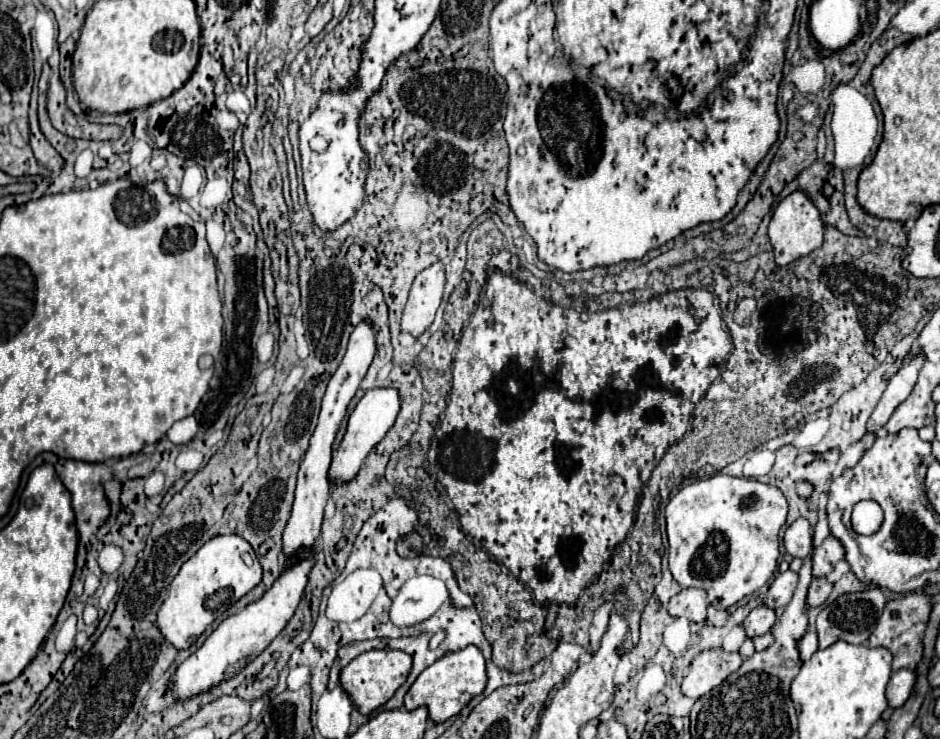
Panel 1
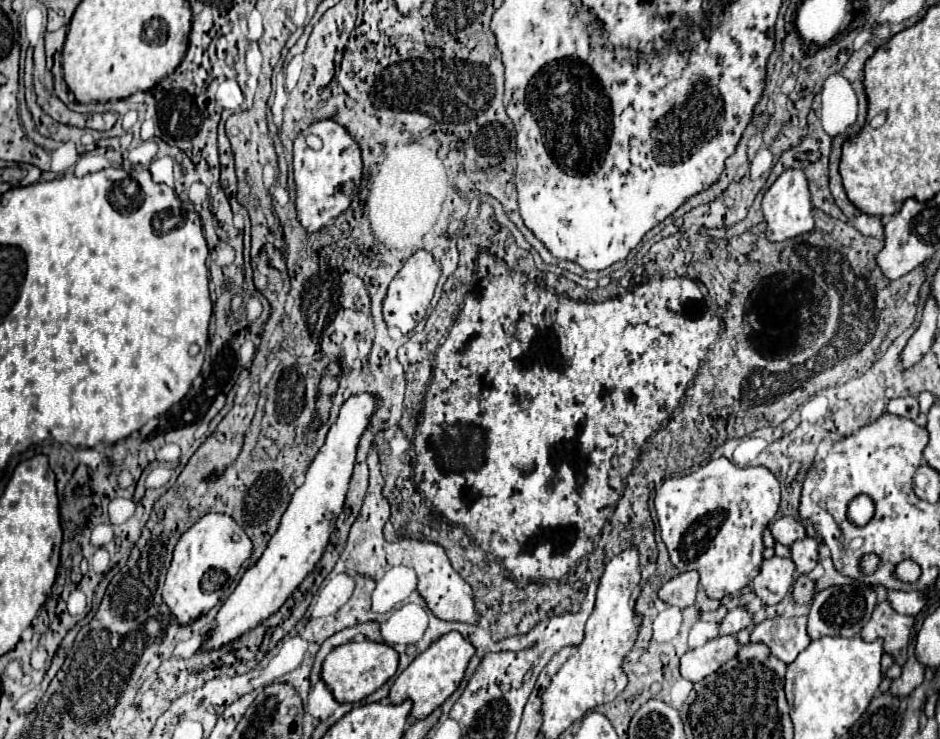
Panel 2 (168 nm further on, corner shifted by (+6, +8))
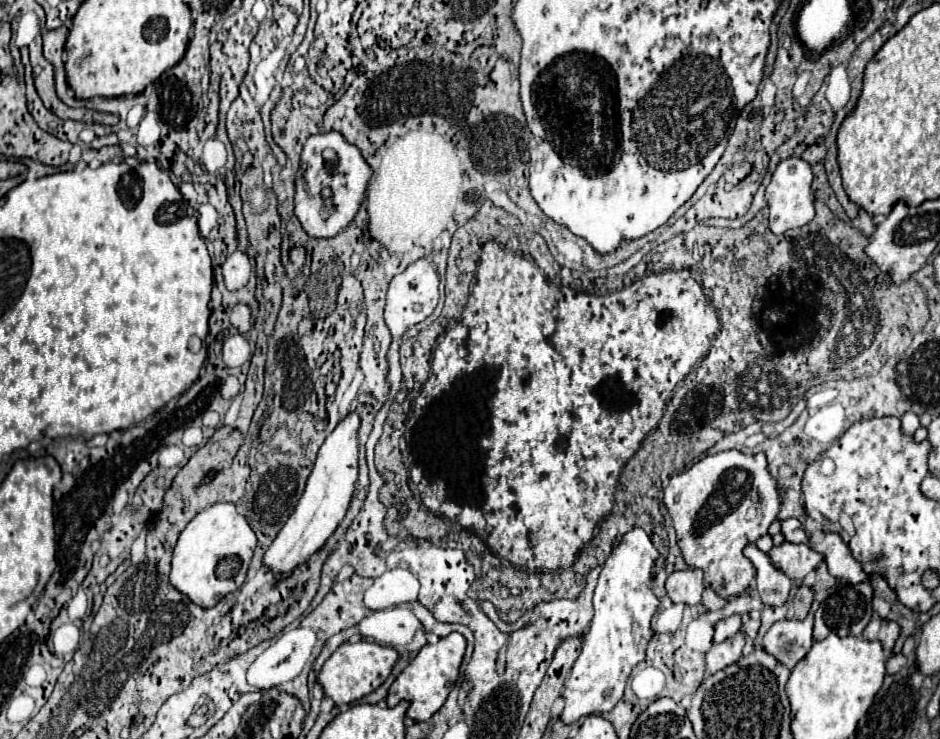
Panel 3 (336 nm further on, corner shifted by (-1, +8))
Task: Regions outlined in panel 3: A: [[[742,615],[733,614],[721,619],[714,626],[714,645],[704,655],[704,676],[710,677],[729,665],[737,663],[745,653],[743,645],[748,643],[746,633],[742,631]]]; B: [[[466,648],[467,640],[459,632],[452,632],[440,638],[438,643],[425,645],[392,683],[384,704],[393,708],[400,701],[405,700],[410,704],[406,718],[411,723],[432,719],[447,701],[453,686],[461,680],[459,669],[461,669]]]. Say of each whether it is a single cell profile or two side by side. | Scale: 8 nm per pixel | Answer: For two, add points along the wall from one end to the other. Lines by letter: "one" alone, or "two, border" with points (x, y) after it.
A: two, border (741, 630), (733, 636), (714, 643)
B: one

